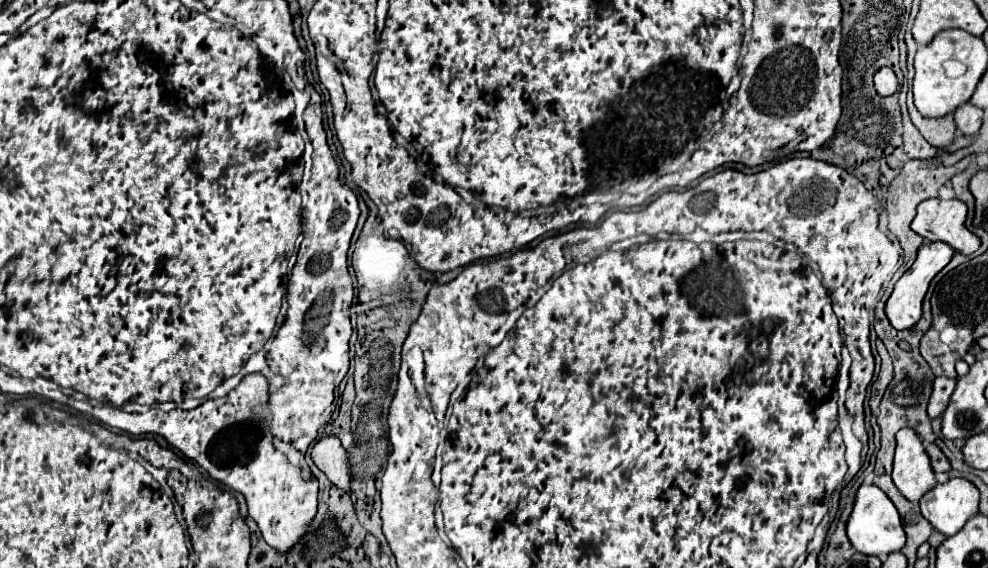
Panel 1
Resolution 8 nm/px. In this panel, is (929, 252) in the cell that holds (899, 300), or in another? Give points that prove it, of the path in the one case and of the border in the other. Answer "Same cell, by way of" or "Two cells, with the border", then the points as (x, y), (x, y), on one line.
Same cell, by way of (914, 278)

